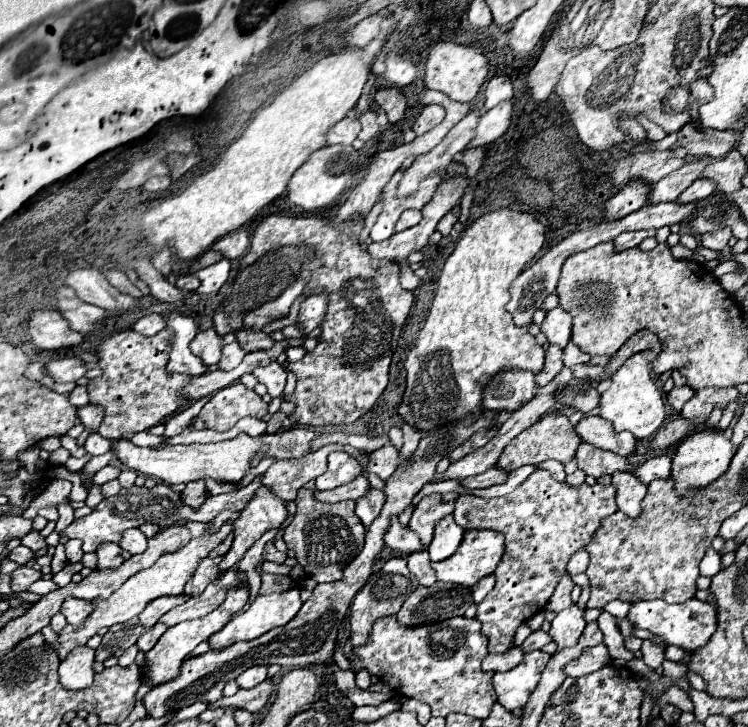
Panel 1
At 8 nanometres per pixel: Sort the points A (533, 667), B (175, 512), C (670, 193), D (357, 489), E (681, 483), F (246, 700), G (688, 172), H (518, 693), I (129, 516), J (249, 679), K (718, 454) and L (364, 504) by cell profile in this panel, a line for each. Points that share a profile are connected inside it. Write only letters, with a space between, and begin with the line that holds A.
A H
B I
C G
D
E K
F
J
L

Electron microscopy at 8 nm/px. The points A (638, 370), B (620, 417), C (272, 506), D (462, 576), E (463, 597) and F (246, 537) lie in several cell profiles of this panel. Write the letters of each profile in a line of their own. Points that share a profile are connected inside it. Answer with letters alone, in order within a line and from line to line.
A B
C F
D
E

